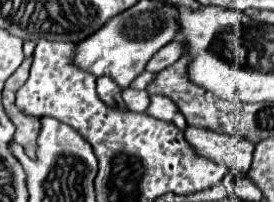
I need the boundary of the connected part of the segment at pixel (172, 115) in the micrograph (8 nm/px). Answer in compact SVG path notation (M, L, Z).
M153 95L151 97L151 105L147 109L147 115L155 117L155 119L161 119L161 121L171 121L175 123L179 129L185 129L187 123L185 123L185 117L183 113L179 111L179 107L175 105L175 101L167 99L165 95Z

